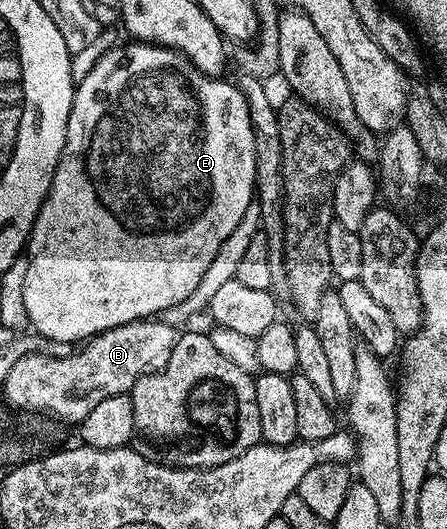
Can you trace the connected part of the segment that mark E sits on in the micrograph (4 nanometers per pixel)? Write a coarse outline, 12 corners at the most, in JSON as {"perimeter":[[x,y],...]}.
{"perimeter":[[169,46],[76,83],[33,333],[187,299],[256,198],[246,98]]}

